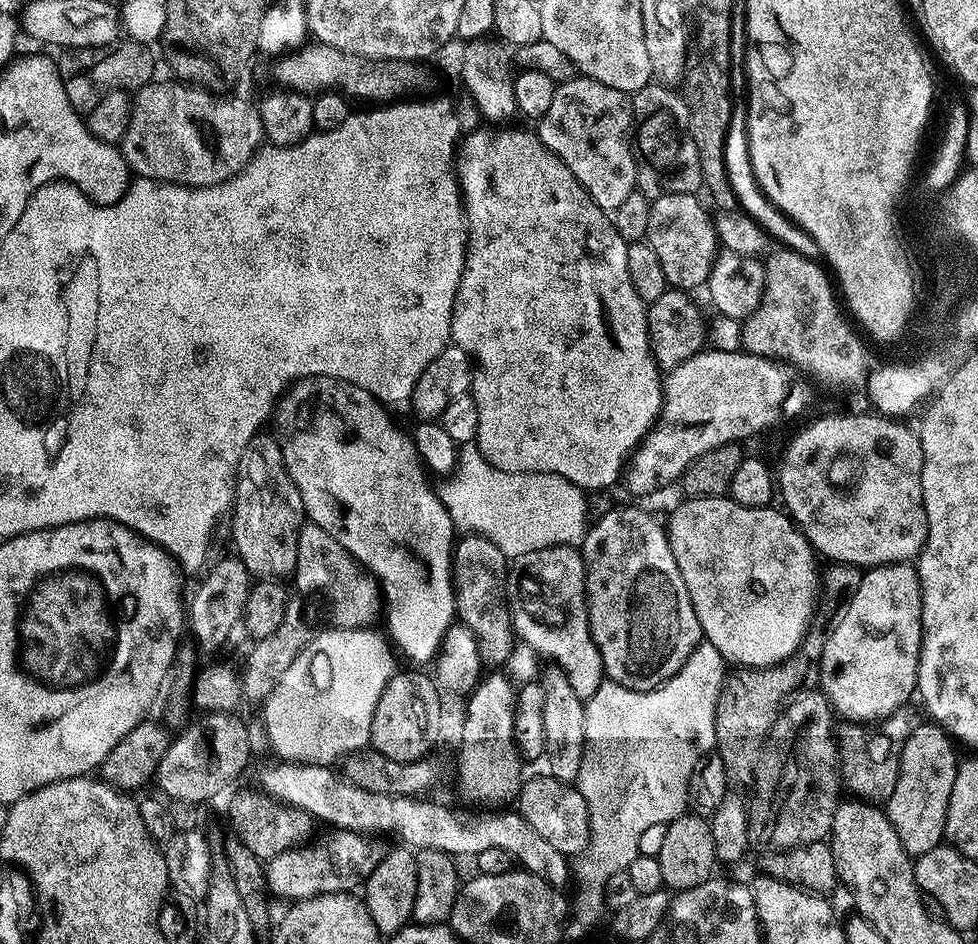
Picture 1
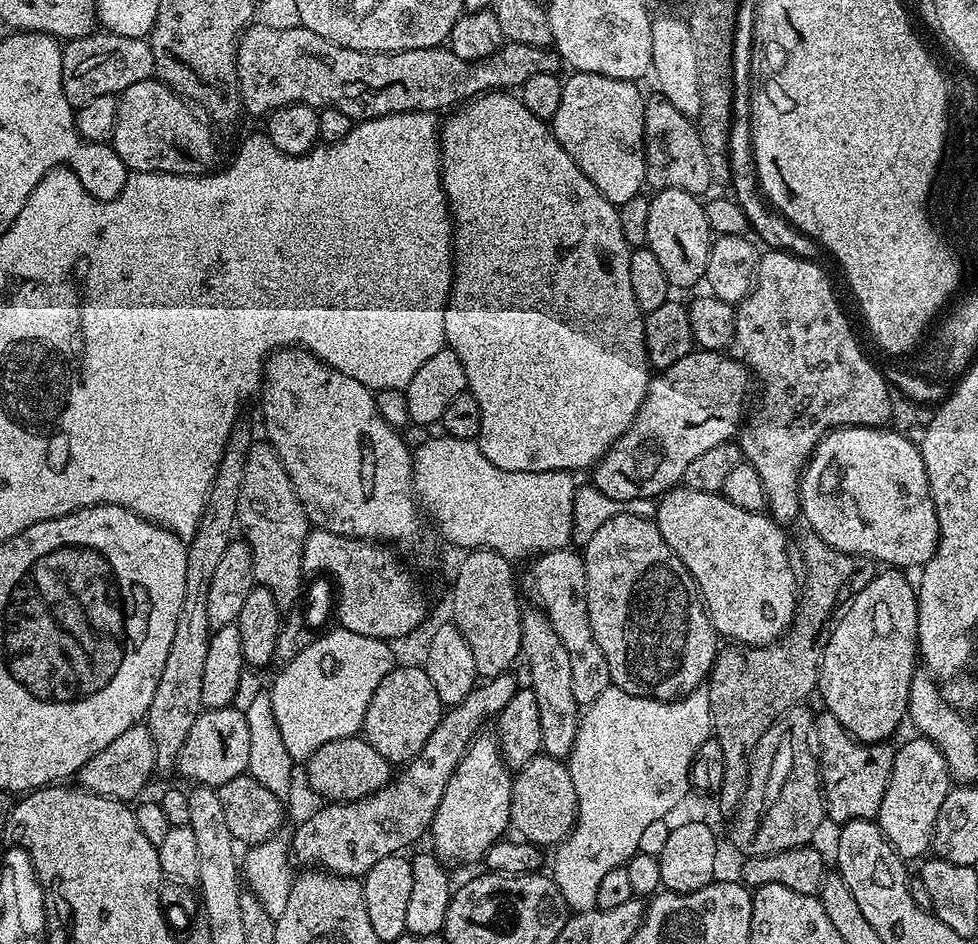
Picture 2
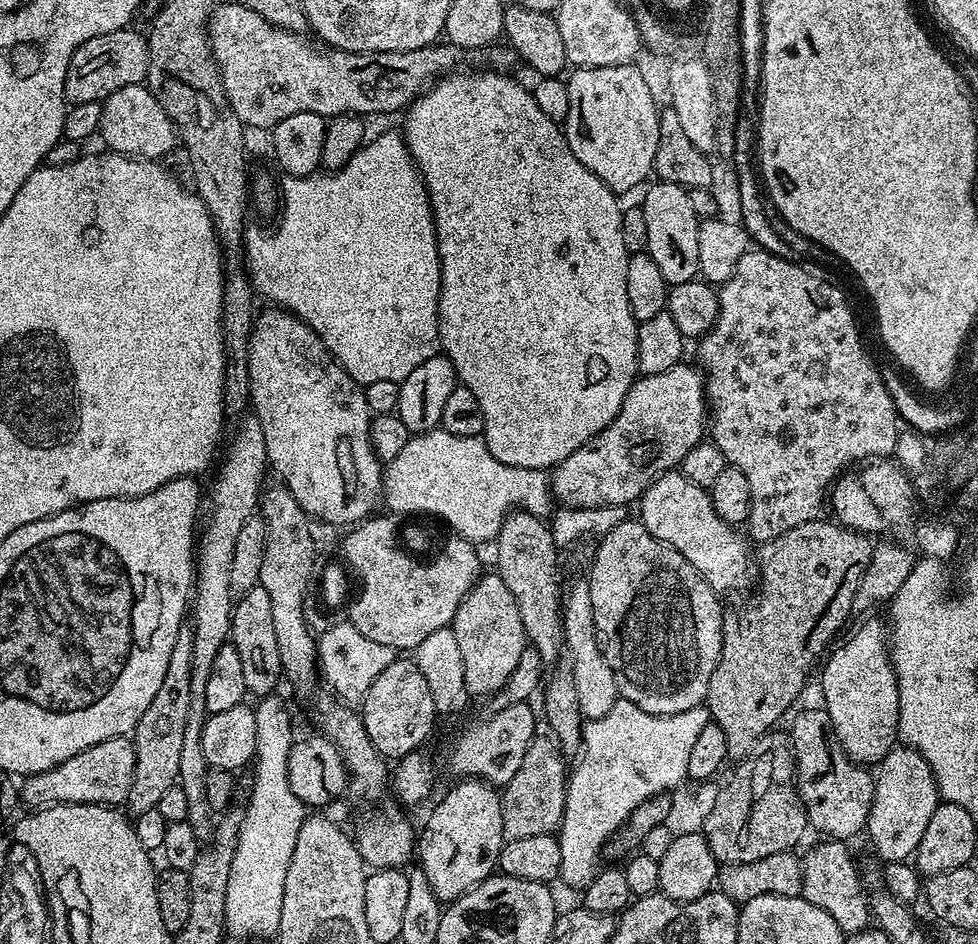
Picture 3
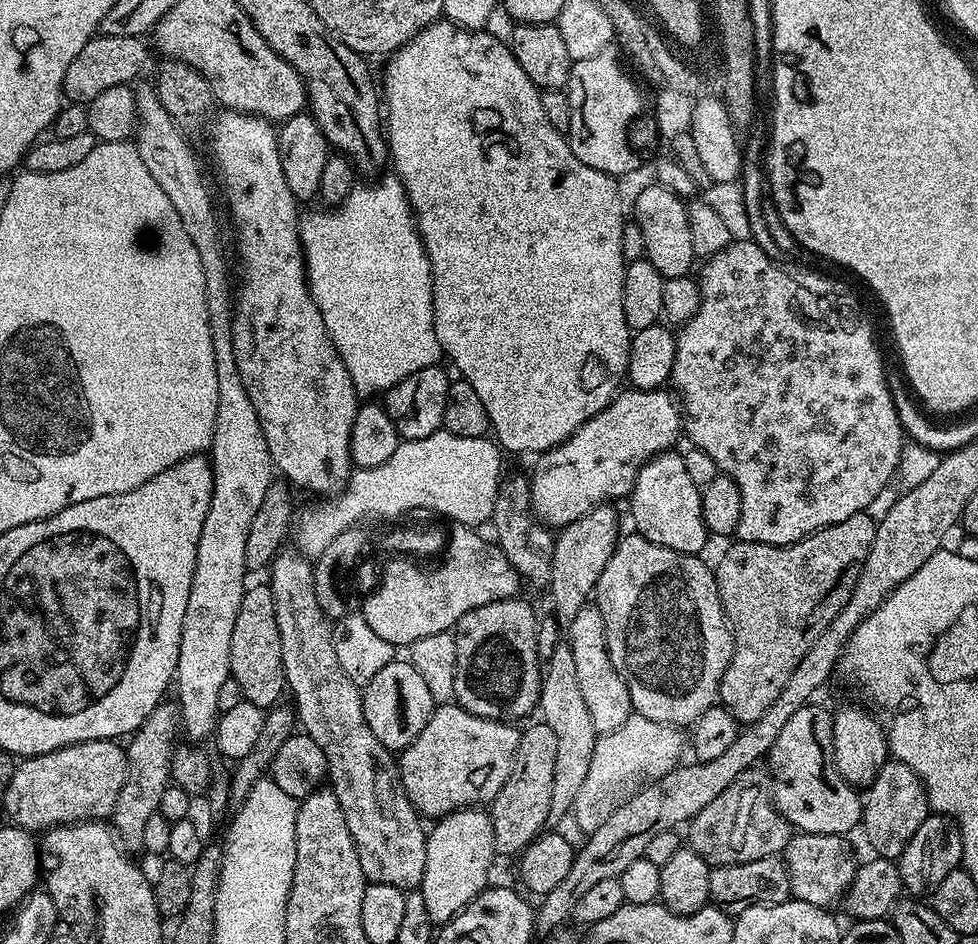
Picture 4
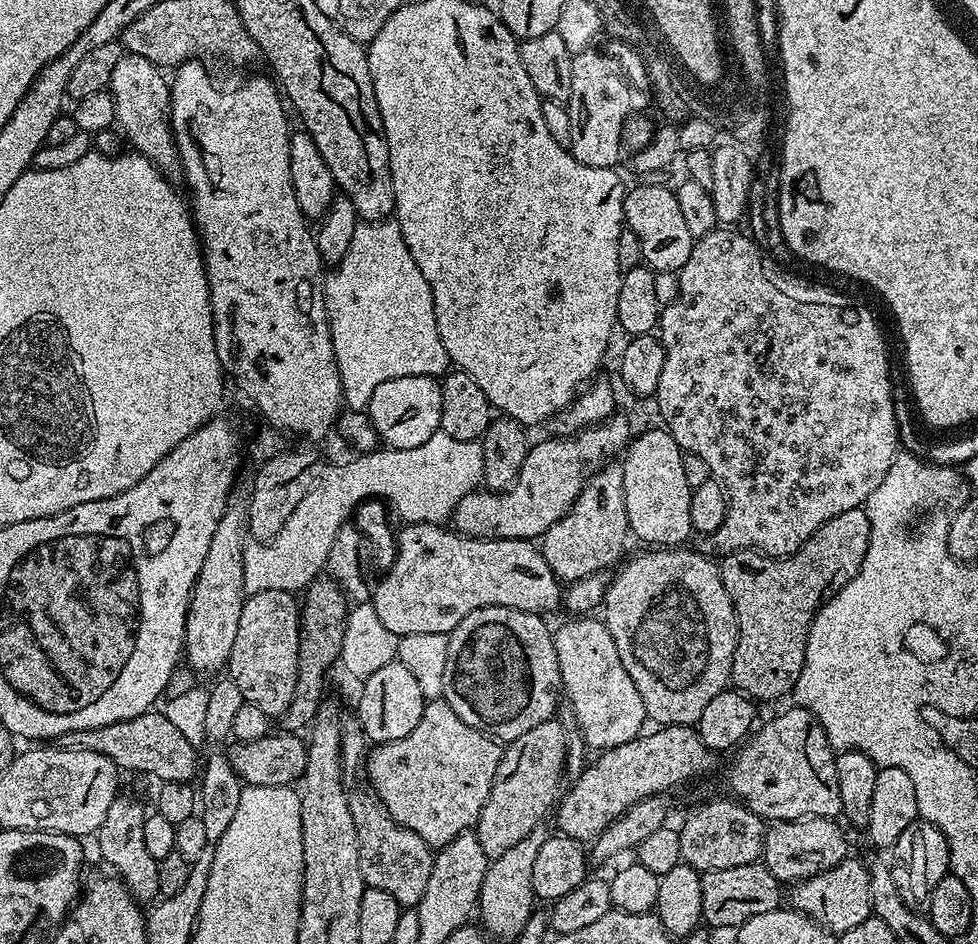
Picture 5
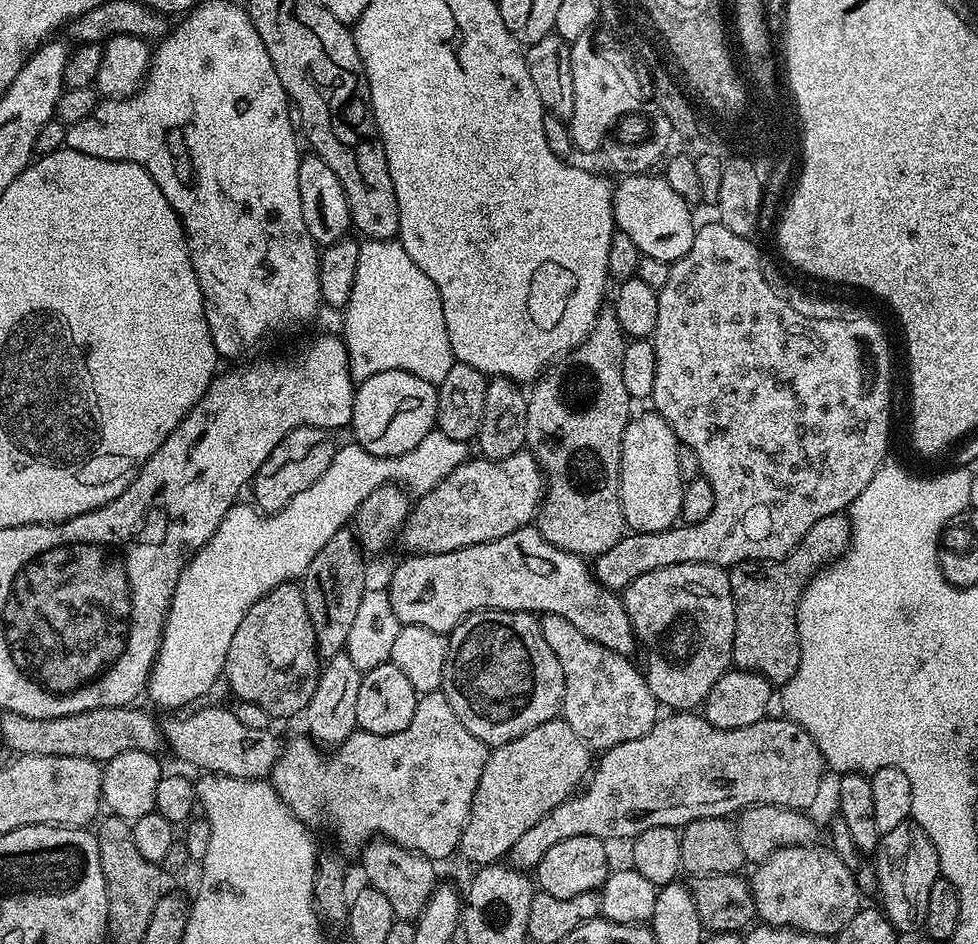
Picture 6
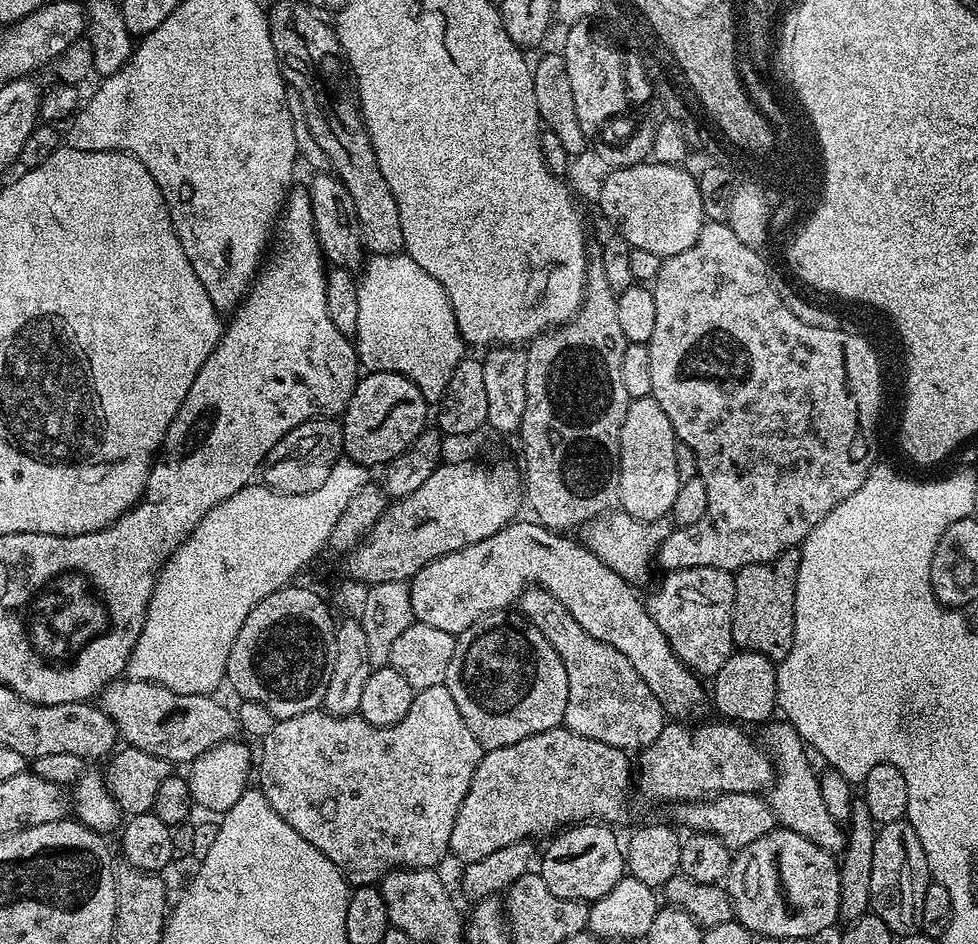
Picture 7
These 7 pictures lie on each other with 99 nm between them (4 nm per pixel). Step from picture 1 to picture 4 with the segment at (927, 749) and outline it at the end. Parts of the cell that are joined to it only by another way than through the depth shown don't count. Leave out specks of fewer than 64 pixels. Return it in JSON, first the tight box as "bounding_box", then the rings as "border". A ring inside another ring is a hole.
{"bounding_box":[862,759,930,861],"border":[[[889,759],[888,763],[882,766],[882,770],[878,770],[863,801],[862,829],[864,828],[865,834],[868,835],[868,844],[877,857],[888,860],[895,861],[899,858],[902,850],[906,850],[910,838],[914,838],[918,826],[922,826],[924,819],[930,815],[924,783],[910,766],[894,759]]]}

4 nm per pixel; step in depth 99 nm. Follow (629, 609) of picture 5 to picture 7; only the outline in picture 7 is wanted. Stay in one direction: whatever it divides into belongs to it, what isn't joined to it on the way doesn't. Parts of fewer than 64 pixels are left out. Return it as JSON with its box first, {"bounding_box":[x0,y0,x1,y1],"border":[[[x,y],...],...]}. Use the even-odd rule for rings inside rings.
{"bounding_box":[646,568,736,678],"border":[[[687,568],[677,572],[669,572],[665,580],[656,588],[646,603],[650,618],[658,622],[658,630],[666,634],[666,642],[670,642],[672,652],[685,666],[701,678],[714,678],[718,670],[730,658],[734,651],[732,642],[732,607],[734,606],[734,590],[736,581],[733,573],[724,572],[721,568]]]}

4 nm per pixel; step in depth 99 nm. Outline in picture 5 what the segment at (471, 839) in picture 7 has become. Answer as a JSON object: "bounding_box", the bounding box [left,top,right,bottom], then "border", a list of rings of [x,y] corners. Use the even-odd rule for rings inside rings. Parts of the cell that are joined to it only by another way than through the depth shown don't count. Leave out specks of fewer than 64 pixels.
{"bounding_box":[475,718,569,858],"border":[[[553,718],[542,722],[542,726],[534,726],[534,730],[526,730],[522,738],[511,741],[503,749],[498,774],[494,778],[494,786],[486,798],[486,806],[482,806],[482,814],[475,826],[476,837],[482,850],[490,858],[506,854],[510,846],[522,842],[530,830],[534,830],[545,819],[544,815],[551,813],[557,807],[562,796],[560,779],[565,779],[565,760],[567,758],[567,740],[569,733],[559,724],[559,719]]]}

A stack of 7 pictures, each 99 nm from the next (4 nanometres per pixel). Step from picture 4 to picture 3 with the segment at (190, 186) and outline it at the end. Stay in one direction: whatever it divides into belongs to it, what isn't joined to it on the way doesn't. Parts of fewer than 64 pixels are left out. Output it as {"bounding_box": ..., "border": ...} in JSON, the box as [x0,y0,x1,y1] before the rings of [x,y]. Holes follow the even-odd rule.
{"bounding_box":[178,414,270,842],"border":[[[245,414],[239,417],[236,433],[228,444],[228,453],[220,464],[220,474],[216,478],[216,485],[212,488],[212,517],[208,525],[203,525],[202,535],[198,540],[198,555],[194,560],[194,595],[190,600],[190,627],[194,634],[194,662],[192,663],[192,677],[190,690],[192,691],[192,709],[186,722],[186,735],[182,738],[182,754],[178,761],[178,781],[180,788],[186,790],[186,802],[190,802],[188,824],[194,826],[194,834],[201,842],[211,841],[214,827],[214,813],[206,800],[206,774],[209,767],[206,754],[202,754],[202,738],[200,732],[204,729],[206,719],[206,700],[208,694],[208,679],[210,678],[211,663],[218,650],[229,643],[232,631],[232,609],[234,607],[234,593],[230,582],[230,570],[234,566],[234,542],[238,542],[238,534],[248,520],[257,515],[260,507],[260,497],[266,487],[264,475],[269,475],[270,465],[266,454],[266,438],[262,434],[262,426],[255,414]]]}

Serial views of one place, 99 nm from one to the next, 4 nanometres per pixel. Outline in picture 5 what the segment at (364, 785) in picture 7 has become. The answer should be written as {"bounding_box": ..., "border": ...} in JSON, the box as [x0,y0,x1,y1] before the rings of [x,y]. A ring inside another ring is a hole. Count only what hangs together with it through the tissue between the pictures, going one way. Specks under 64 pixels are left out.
{"bounding_box":[366,698,501,850],"border":[[[441,698],[425,703],[418,726],[406,738],[376,744],[366,757],[366,773],[371,791],[384,803],[390,818],[439,850],[458,834],[475,829],[494,786],[501,755],[497,741],[466,726]]]}

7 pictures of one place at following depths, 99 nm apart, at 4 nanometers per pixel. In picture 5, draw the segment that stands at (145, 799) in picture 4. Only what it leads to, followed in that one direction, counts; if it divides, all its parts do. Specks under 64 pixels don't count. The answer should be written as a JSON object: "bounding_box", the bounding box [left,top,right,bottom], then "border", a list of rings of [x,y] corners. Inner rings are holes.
{"bounding_box":[94,794,160,902],"border":[[[118,794],[114,802],[110,802],[110,810],[96,832],[94,843],[100,847],[101,858],[113,868],[111,871],[124,883],[128,893],[137,902],[145,902],[144,900],[152,902],[160,896],[160,887],[158,886],[158,862],[150,858],[150,854],[146,851],[146,841],[143,840],[145,832],[142,826],[146,809],[142,801],[124,795]]]}

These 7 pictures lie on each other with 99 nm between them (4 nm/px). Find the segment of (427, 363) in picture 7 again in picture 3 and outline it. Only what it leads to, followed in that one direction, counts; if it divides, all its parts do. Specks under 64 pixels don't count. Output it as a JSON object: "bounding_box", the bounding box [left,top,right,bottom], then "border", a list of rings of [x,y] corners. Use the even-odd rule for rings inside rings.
{"bounding_box":[246,131,441,382],"border":[[[399,131],[384,132],[365,143],[346,162],[344,168],[337,172],[321,171],[310,176],[284,176],[279,181],[278,192],[282,203],[278,208],[280,221],[273,232],[263,232],[256,228],[246,236],[246,267],[252,281],[253,289],[264,296],[272,296],[271,303],[291,312],[300,320],[308,321],[308,325],[322,338],[322,342],[331,352],[333,360],[340,364],[350,378],[357,382],[363,381],[363,376],[409,376],[413,370],[418,370],[422,362],[434,358],[441,351],[440,323],[438,322],[438,298],[440,297],[440,255],[436,245],[436,227],[432,217],[432,207],[424,179],[416,169],[408,148],[404,145],[404,137]]]}

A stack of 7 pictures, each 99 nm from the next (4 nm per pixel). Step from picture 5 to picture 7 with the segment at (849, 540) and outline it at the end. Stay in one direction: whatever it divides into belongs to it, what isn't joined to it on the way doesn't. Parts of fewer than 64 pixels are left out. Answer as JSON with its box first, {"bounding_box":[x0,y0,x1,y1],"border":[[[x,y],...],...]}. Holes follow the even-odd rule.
{"bounding_box":[732,552,800,662],"border":[[[783,552],[768,564],[751,564],[735,573],[736,589],[732,607],[732,642],[737,649],[757,652],[779,662],[790,654],[794,642],[794,602],[800,553]]]}

